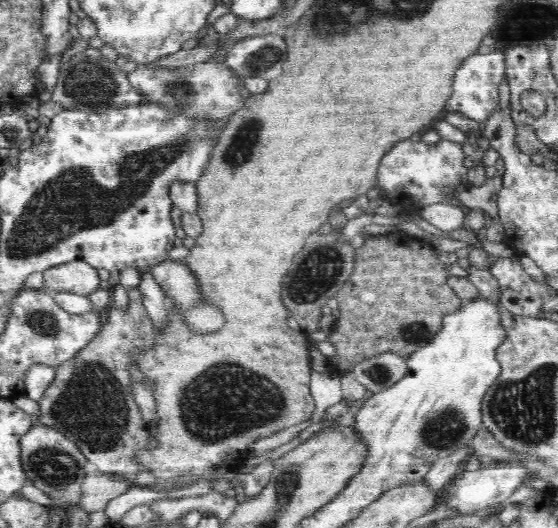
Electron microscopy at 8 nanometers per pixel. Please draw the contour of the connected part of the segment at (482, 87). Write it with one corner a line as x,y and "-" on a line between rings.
486,53
467,56
454,73
452,95
446,101
446,111
468,116
470,119
485,122
496,110
498,91
506,78
506,55

